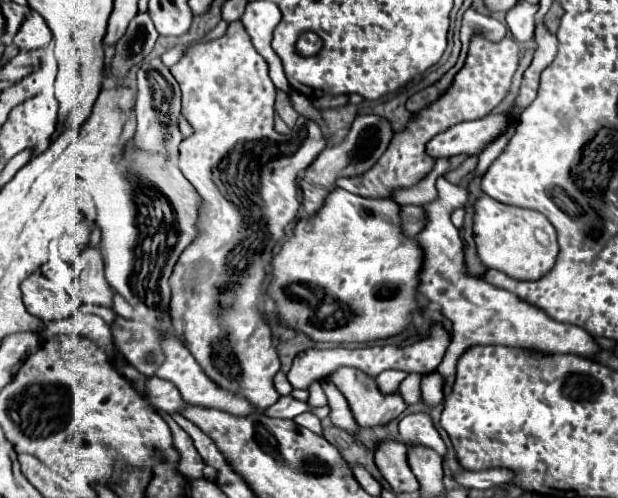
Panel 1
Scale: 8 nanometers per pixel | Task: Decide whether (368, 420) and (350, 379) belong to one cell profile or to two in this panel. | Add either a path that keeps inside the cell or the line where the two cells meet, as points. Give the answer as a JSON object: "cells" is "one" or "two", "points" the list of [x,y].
{"cells":"one","points":[[362,399]]}

